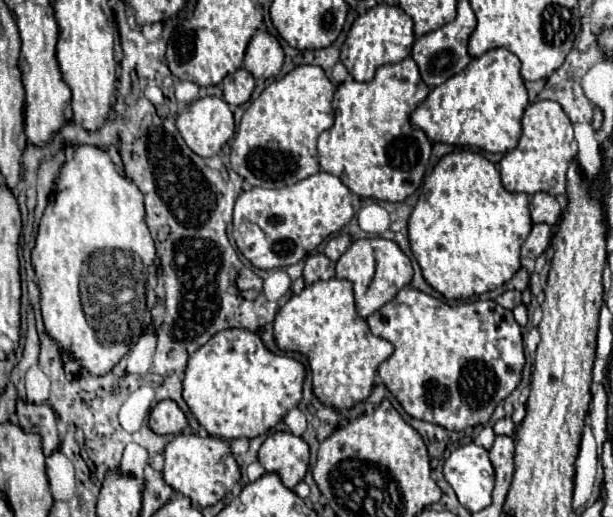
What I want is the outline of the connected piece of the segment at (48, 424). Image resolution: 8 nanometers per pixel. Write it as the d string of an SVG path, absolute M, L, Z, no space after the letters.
M17 402L17 418L25 434L41 436L45 456L59 452L61 436L57 428L57 416L49 406Z

